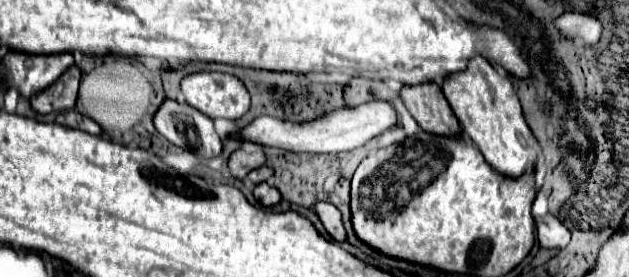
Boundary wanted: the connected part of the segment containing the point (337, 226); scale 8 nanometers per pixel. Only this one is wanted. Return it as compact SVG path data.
M315 202L313 212L317 214L317 218L321 220L321 224L327 230L327 234L333 240L345 242L345 230L343 230L343 222L341 222L341 212L333 204L329 204L329 202Z

